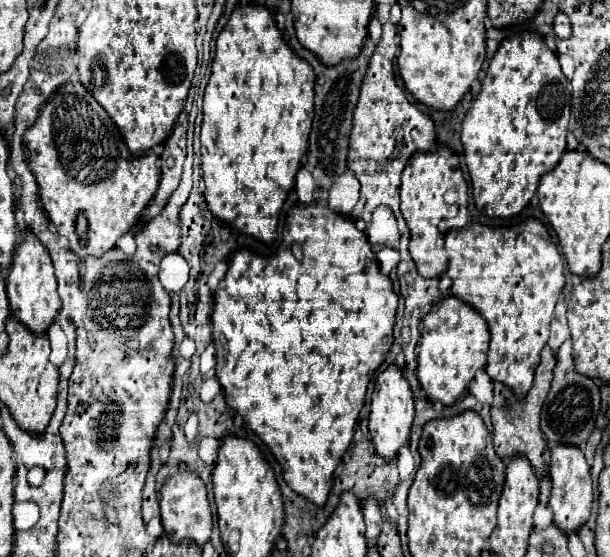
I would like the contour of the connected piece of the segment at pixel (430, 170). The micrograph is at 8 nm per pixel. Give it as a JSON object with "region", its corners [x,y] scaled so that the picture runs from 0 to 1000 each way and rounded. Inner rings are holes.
{"region":[[[739,271],[680,275],[657,314],[657,382],[667,397],[674,433],[670,454],[693,497],[723,497],[733,483],[736,461],[726,433],[733,415],[762,411],[766,390],[766,329],[752,303],[752,285]]]}

